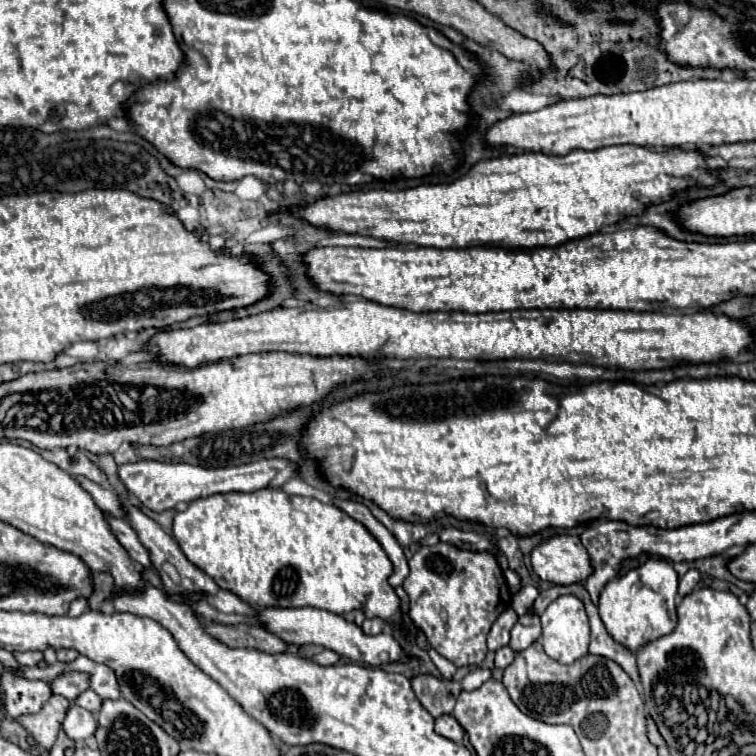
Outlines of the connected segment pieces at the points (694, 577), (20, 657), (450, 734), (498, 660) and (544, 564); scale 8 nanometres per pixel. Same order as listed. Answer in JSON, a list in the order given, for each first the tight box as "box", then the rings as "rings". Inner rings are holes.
[{"box":[679,569,701,597],"rings":[[[689,569],[681,579],[679,579],[679,597],[685,597],[687,593],[693,591],[693,587],[699,583],[701,573],[697,569]]]},{"box":[13,651,43,667],"rings":[[[13,651],[13,657],[17,659],[19,665],[33,667],[43,659],[43,653],[41,651]]]},{"box":[435,715,465,743],"rings":[[[441,715],[435,719],[435,731],[455,743],[461,743],[465,737],[463,727],[457,723],[457,719],[453,715]]]},{"box":[495,647,515,669],"rings":[[[501,647],[501,649],[497,649],[497,653],[495,653],[495,667],[505,669],[505,667],[513,661],[513,657],[515,657],[515,651],[513,651],[511,647]]]},{"box":[531,535,591,585],"rings":[[[551,535],[543,539],[531,551],[533,571],[555,585],[585,583],[591,575],[591,563],[579,537],[571,535]]]}]

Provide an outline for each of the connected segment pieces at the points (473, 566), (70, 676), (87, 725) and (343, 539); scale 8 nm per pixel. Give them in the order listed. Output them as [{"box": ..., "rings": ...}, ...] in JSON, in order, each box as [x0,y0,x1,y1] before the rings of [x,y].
[{"box":[403,543,511,667],"rings":[[[435,543],[435,545],[421,545],[415,555],[409,559],[409,577],[403,583],[403,589],[409,595],[409,617],[413,623],[425,633],[429,645],[445,659],[449,659],[455,667],[477,665],[487,655],[487,635],[493,621],[511,605],[511,593],[507,589],[503,571],[489,551],[465,551],[457,549],[449,543]]]},{"box":[49,673,89,701],"rings":[[[61,673],[61,677],[55,677],[49,685],[53,695],[63,695],[65,699],[73,701],[85,689],[89,689],[89,677],[85,677],[85,673]]]},{"box":[63,705,97,743],"rings":[[[73,705],[69,709],[69,713],[67,713],[65,721],[63,721],[63,731],[75,743],[85,743],[89,737],[95,735],[95,729],[97,729],[95,717],[87,709],[77,707],[77,705]]]},{"box":[173,489,401,623],"rings":[[[259,489],[253,493],[223,493],[223,495],[209,495],[209,497],[199,497],[195,501],[189,503],[189,507],[181,513],[175,515],[173,519],[173,537],[179,543],[181,551],[185,553],[185,557],[197,565],[201,571],[205,571],[221,589],[235,593],[237,597],[241,597],[243,601],[247,601],[249,605],[259,605],[259,607],[315,607],[315,609],[325,609],[337,615],[345,615],[353,609],[363,609],[367,617],[381,617],[389,623],[401,623],[401,611],[399,611],[399,597],[395,595],[393,587],[389,585],[389,575],[393,571],[389,557],[385,555],[383,547],[379,545],[379,541],[367,531],[365,525],[361,525],[359,521],[351,519],[345,511],[341,511],[335,505],[329,503],[321,503],[313,497],[301,497],[301,495],[287,495],[281,489]]]}]

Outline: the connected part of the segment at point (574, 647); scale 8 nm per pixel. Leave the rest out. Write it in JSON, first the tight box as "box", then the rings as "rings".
{"box":[541,595,589,663],"rings":[[[561,595],[559,599],[555,599],[541,615],[541,625],[543,625],[543,635],[541,635],[541,643],[545,653],[559,661],[559,663],[573,663],[577,659],[581,659],[583,655],[587,655],[587,647],[589,647],[589,621],[587,621],[587,613],[585,613],[585,605],[583,601],[579,601],[575,595]]]}

